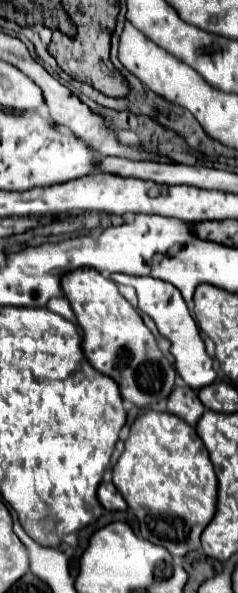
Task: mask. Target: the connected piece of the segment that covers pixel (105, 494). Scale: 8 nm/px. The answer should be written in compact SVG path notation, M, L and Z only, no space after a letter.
M103 482L99 486L99 502L105 506L105 510L127 510L127 502L119 494L119 490L113 486L113 482Z

